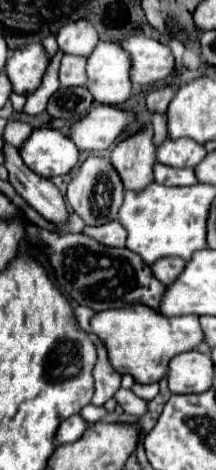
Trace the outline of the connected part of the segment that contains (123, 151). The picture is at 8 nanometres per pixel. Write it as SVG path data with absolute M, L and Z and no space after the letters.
M145 125L135 135L123 139L111 151L111 163L119 171L125 189L143 189L153 183L153 165L157 163L157 145L153 143L153 125Z

